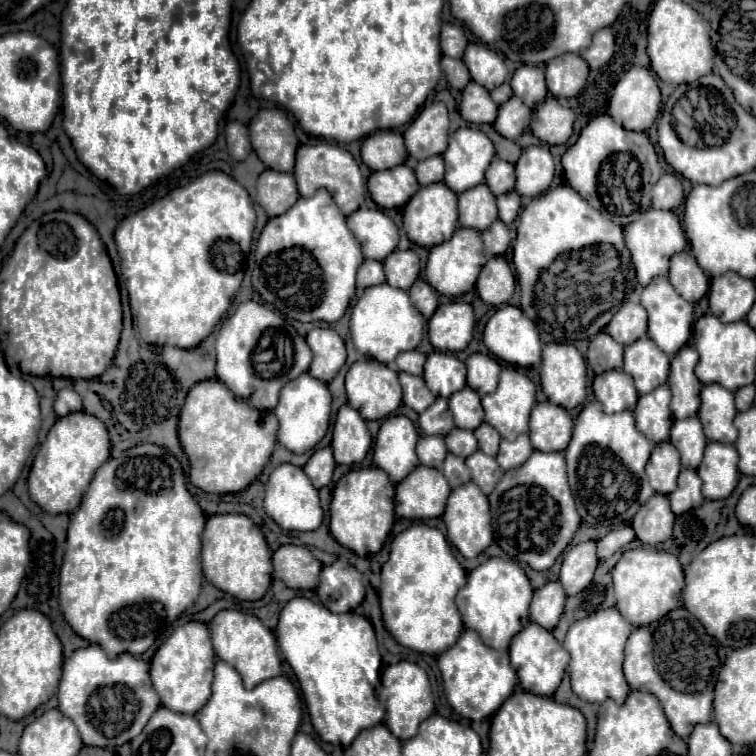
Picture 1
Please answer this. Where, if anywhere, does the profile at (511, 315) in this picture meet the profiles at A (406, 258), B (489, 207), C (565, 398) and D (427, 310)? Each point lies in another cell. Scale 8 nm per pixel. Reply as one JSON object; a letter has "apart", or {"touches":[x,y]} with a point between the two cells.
{"A":"apart","B":"apart","C":{"touches":[541,355]},"D":"apart"}

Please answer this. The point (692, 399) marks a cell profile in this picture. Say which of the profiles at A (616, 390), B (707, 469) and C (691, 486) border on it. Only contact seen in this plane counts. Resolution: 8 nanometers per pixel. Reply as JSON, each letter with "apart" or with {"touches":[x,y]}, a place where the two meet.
{"A":"apart","B":"apart","C":"apart"}

